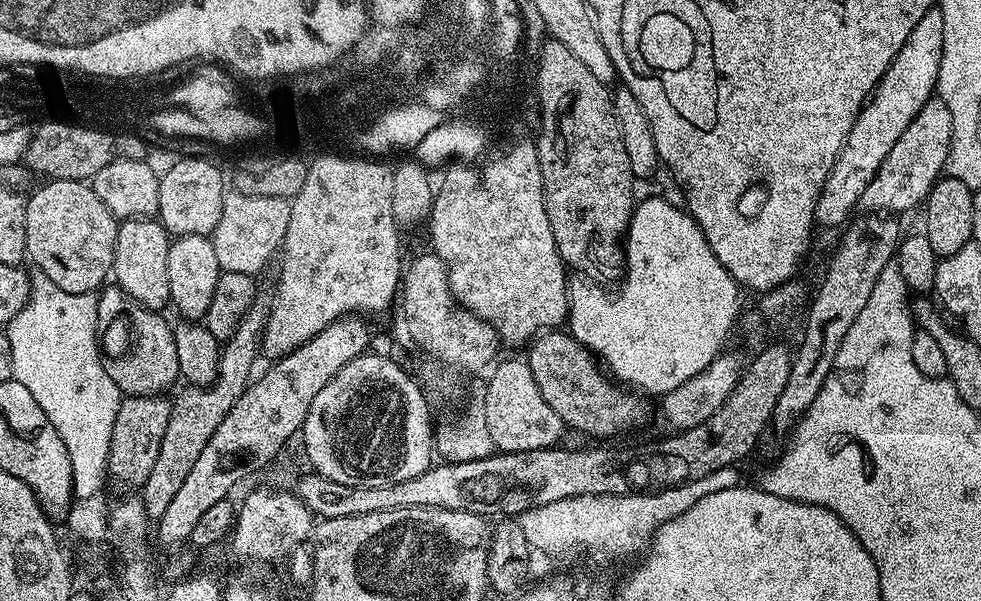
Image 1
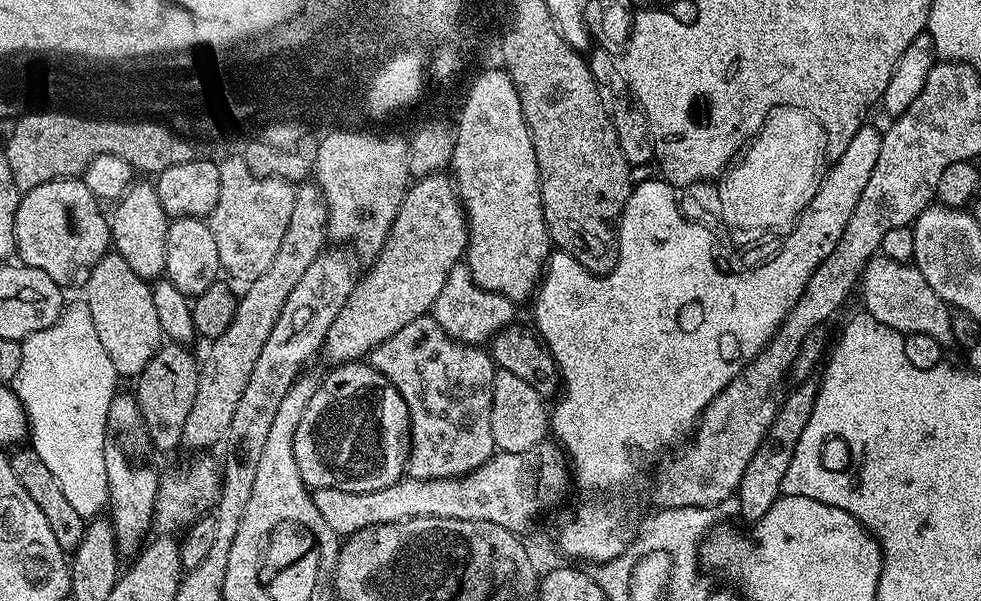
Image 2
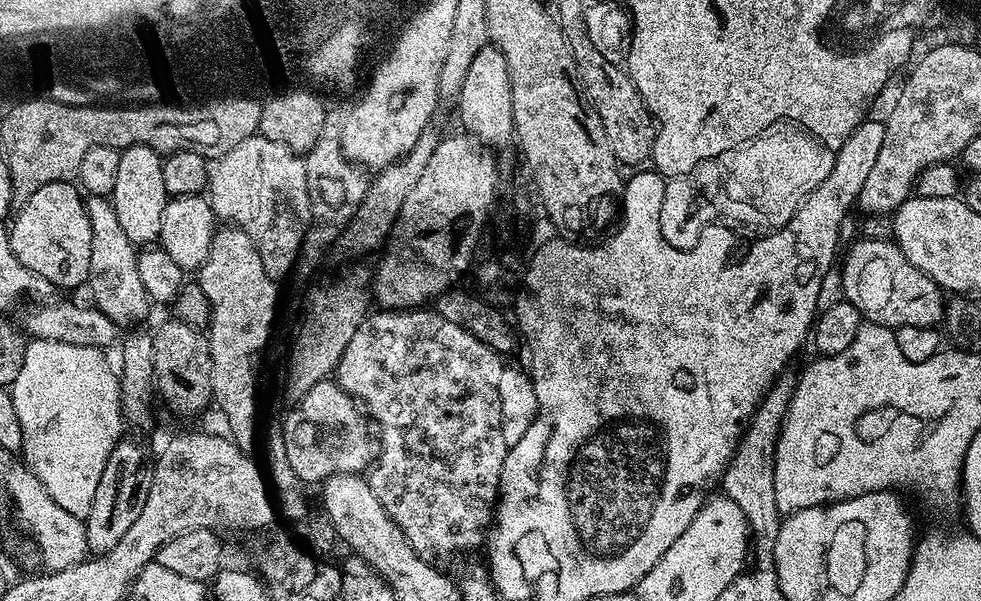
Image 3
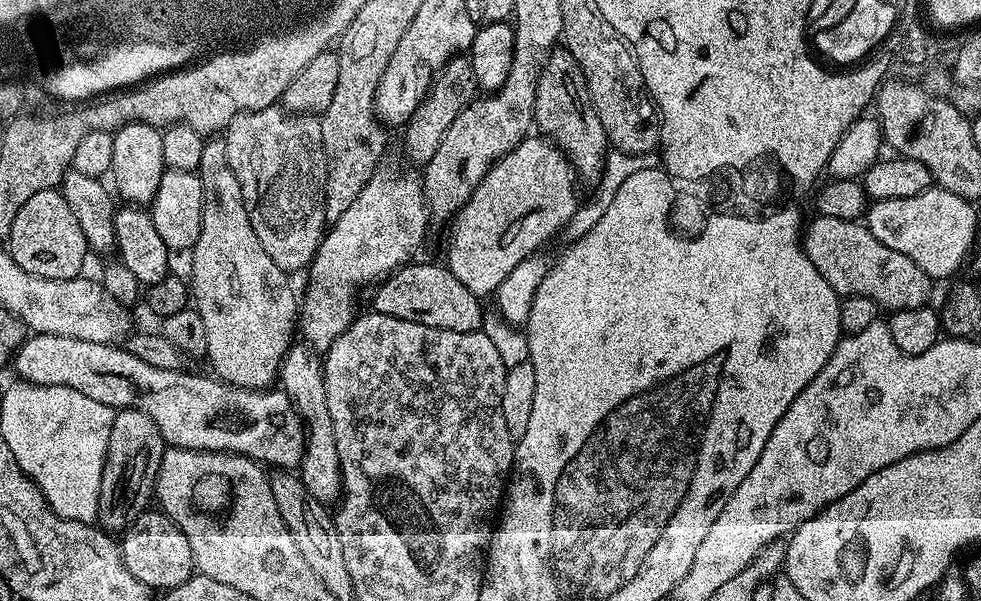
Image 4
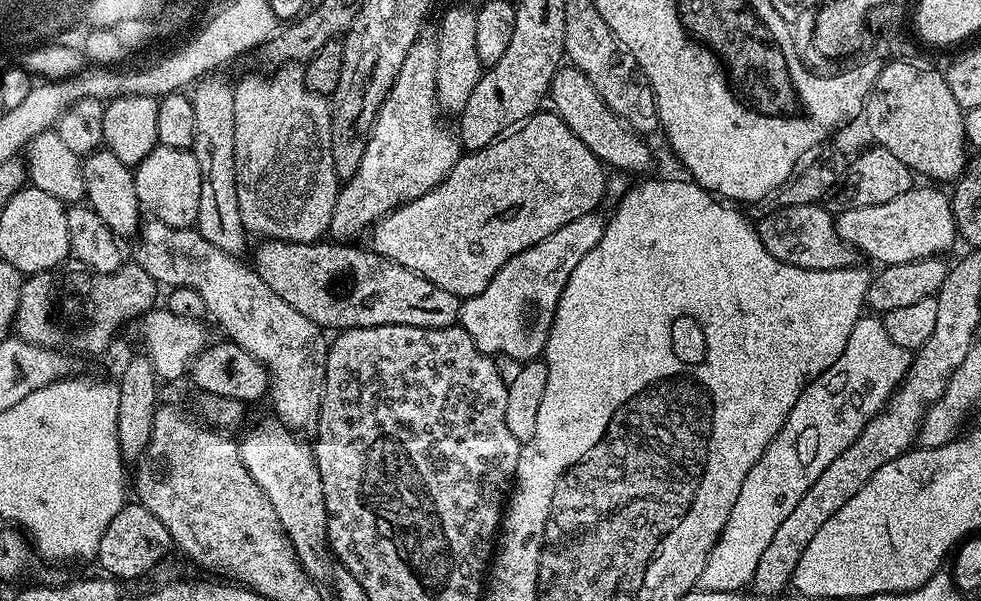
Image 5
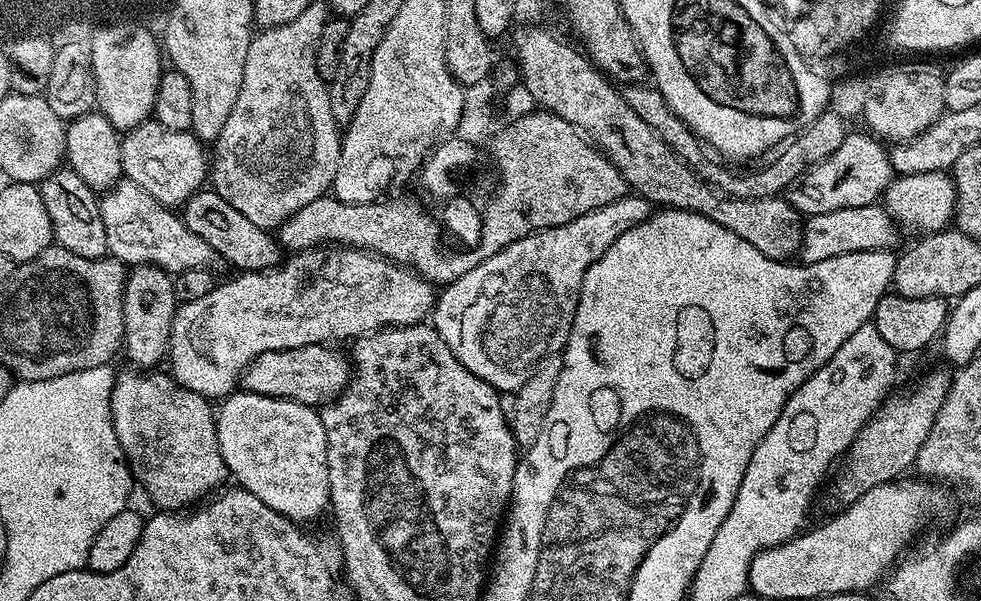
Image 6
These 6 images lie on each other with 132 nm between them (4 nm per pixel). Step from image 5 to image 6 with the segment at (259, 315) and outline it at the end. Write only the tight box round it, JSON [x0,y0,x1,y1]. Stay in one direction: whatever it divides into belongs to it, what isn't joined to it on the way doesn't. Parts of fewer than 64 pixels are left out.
[100,179,217,274]

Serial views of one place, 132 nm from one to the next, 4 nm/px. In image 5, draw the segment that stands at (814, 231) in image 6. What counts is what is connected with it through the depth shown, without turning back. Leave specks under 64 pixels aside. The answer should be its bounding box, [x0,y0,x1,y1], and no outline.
[835,186,958,266]

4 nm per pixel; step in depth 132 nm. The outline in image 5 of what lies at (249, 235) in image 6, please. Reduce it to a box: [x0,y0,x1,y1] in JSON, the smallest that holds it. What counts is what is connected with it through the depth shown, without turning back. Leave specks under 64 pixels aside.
[250,240,461,330]

